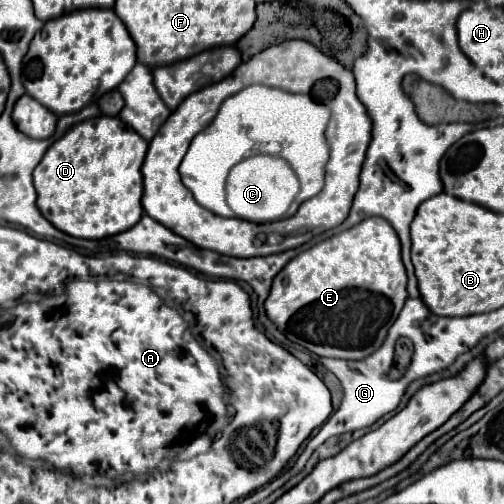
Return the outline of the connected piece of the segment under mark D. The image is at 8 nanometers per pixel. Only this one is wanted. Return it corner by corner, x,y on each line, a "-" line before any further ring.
100,115
96,119
82,121
74,125
62,139
52,143
38,167
34,169
34,187
38,193
38,207
42,215
54,223
66,235
80,239
106,239
134,227
144,209
140,205
142,197
142,161
146,157
148,143
132,131
120,117

